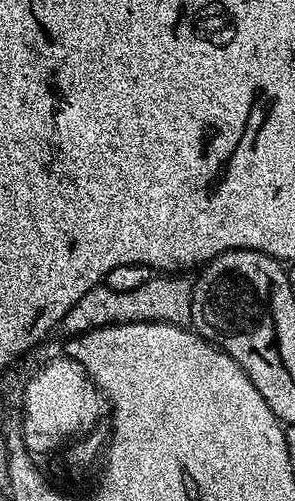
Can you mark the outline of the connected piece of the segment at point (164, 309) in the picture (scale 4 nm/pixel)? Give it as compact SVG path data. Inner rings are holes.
M159 273L129 292L118 292L106 285L89 289L69 313L65 313L61 324L68 336L74 337L98 327L108 327L111 323L172 323L178 327L190 324L193 305L192 280L175 273Z

